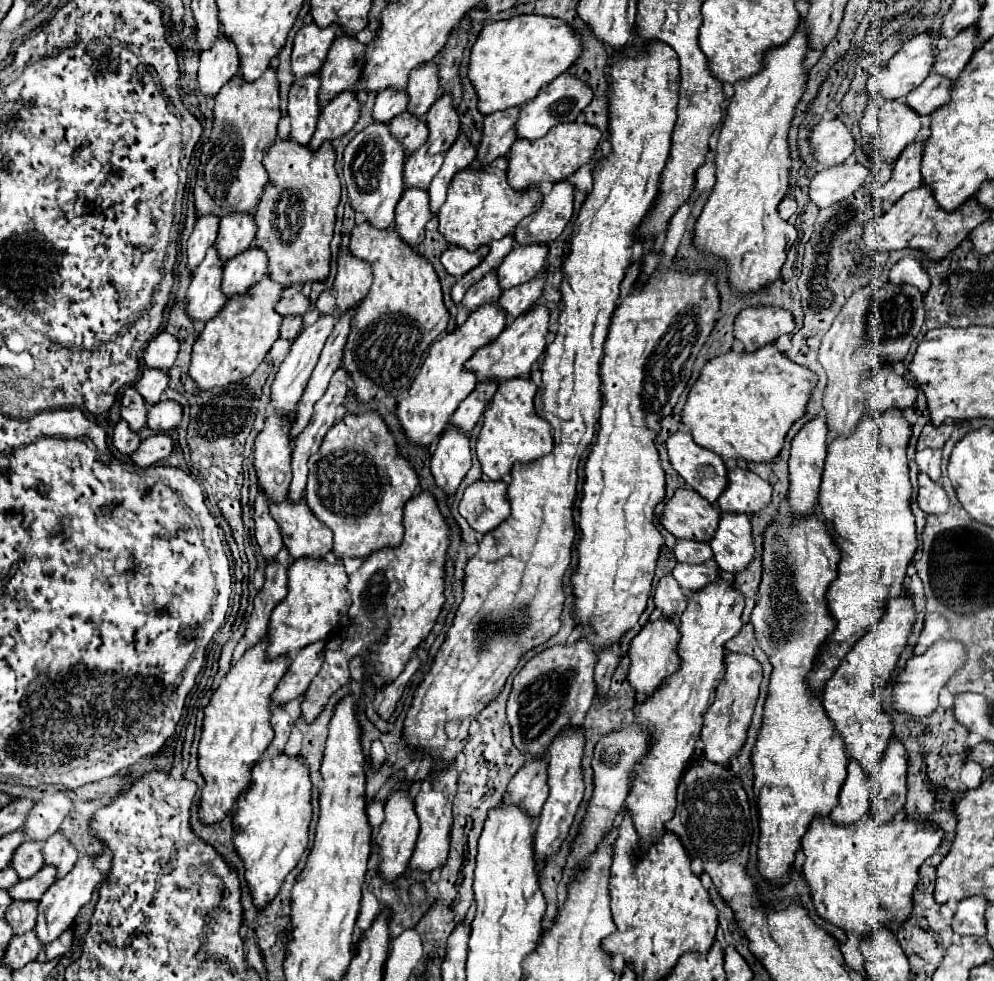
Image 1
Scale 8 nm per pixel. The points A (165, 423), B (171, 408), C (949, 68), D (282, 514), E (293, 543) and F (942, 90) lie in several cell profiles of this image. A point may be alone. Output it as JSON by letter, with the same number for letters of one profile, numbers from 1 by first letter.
{"A":1,"B":1,"C":2,"D":3,"E":3,"F":4}

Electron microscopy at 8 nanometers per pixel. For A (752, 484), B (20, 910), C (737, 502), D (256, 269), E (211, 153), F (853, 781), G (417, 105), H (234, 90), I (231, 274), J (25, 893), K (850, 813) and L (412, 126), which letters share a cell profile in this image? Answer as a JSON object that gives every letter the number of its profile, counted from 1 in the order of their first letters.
{"A":1,"B":2,"C":1,"D":3,"E":4,"F":5,"G":6,"H":4,"I":3,"J":7,"K":5,"L":8}

